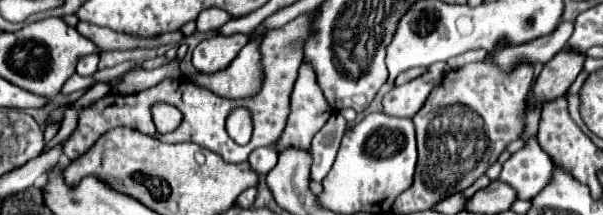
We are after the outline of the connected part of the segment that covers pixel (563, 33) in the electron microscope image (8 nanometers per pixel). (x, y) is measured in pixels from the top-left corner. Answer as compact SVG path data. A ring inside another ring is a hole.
M561 22L557 30L553 30L553 34L547 34L545 38L535 38L533 42L501 50L495 62L503 70L511 70L517 62L531 62L531 64L543 62L545 64L567 44L571 34L573 34L573 22Z

